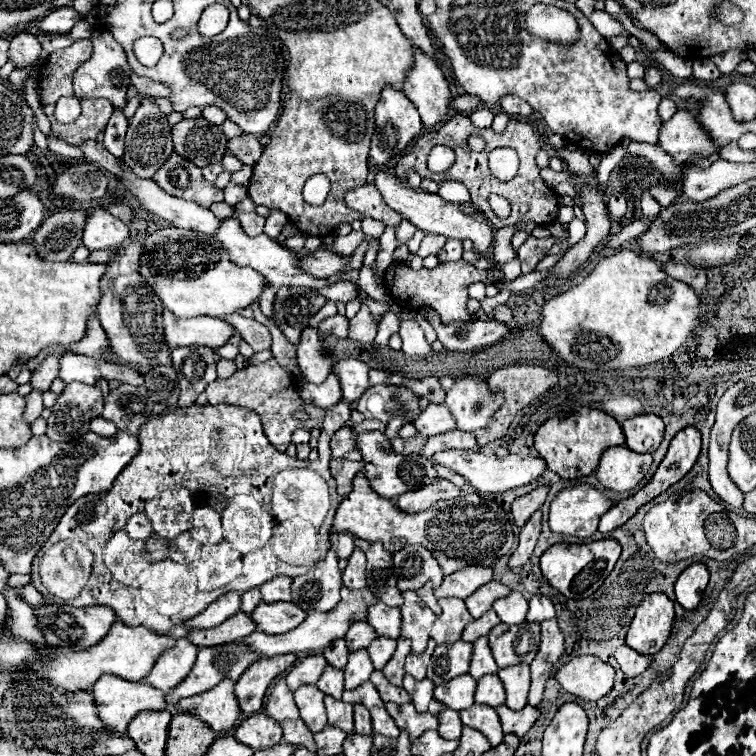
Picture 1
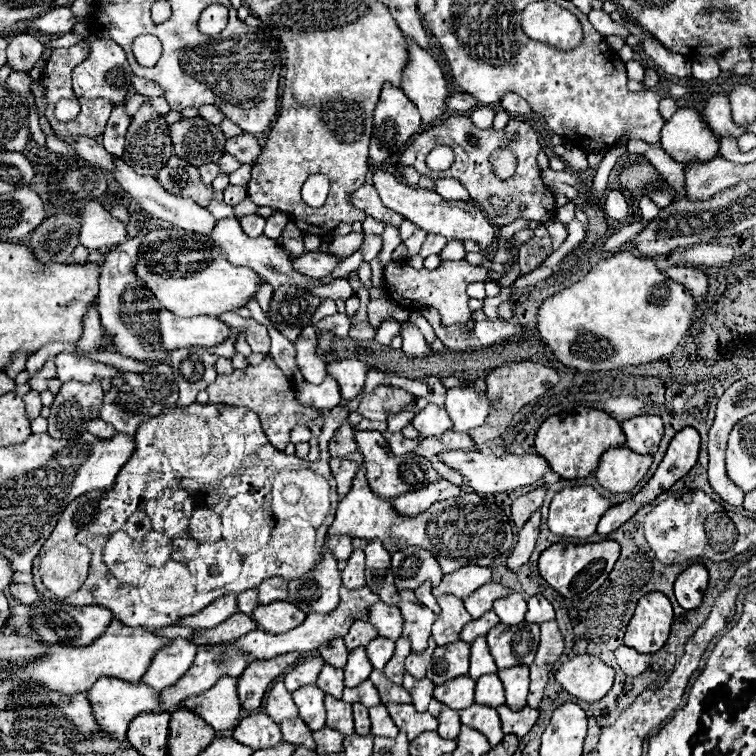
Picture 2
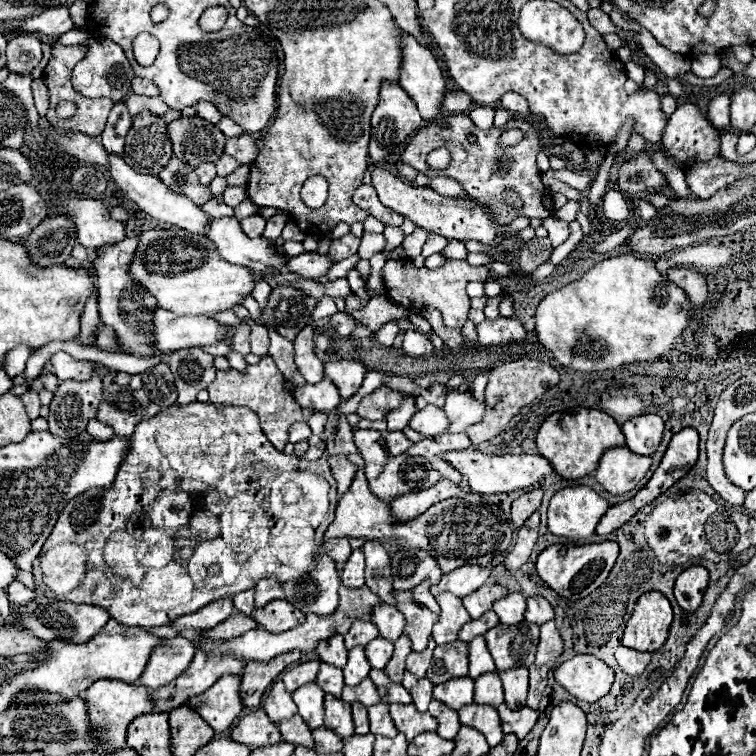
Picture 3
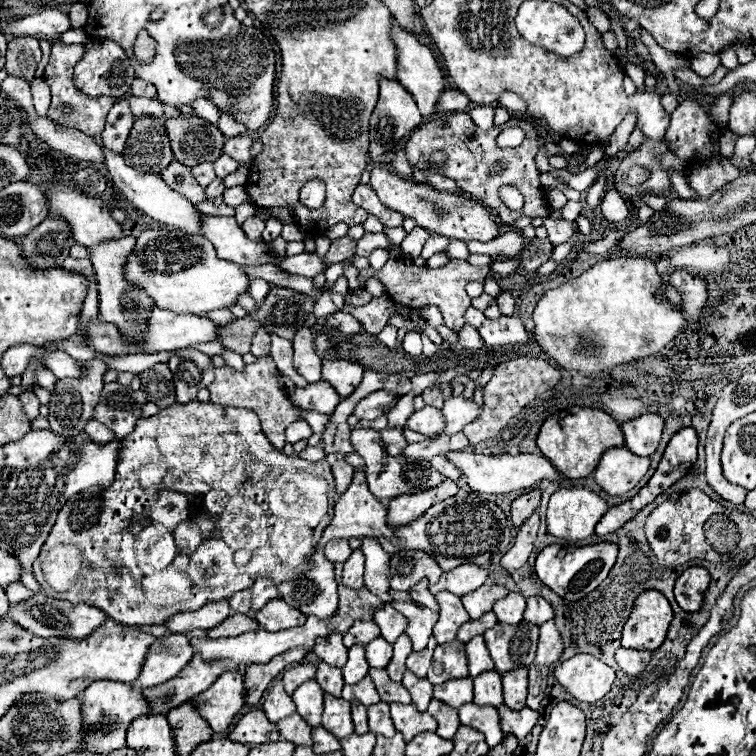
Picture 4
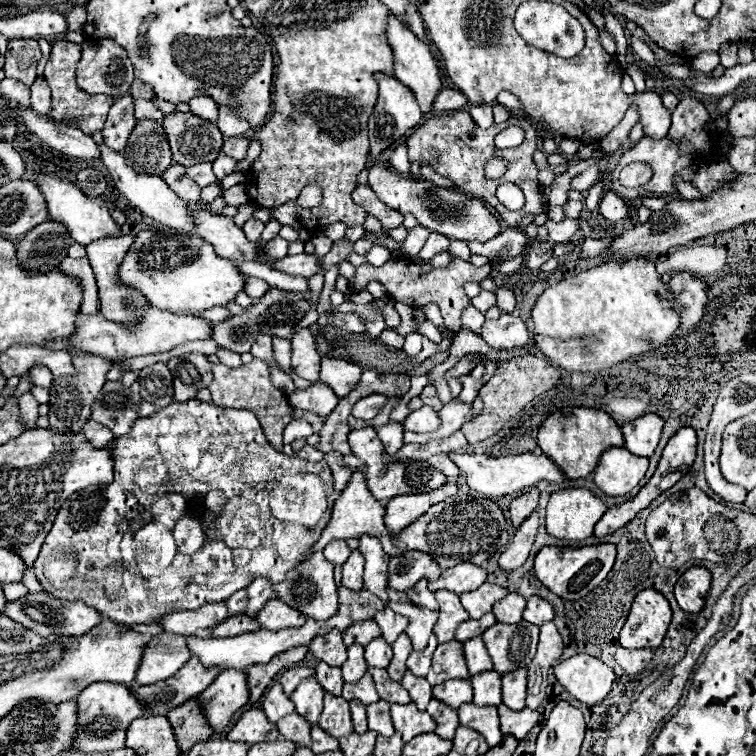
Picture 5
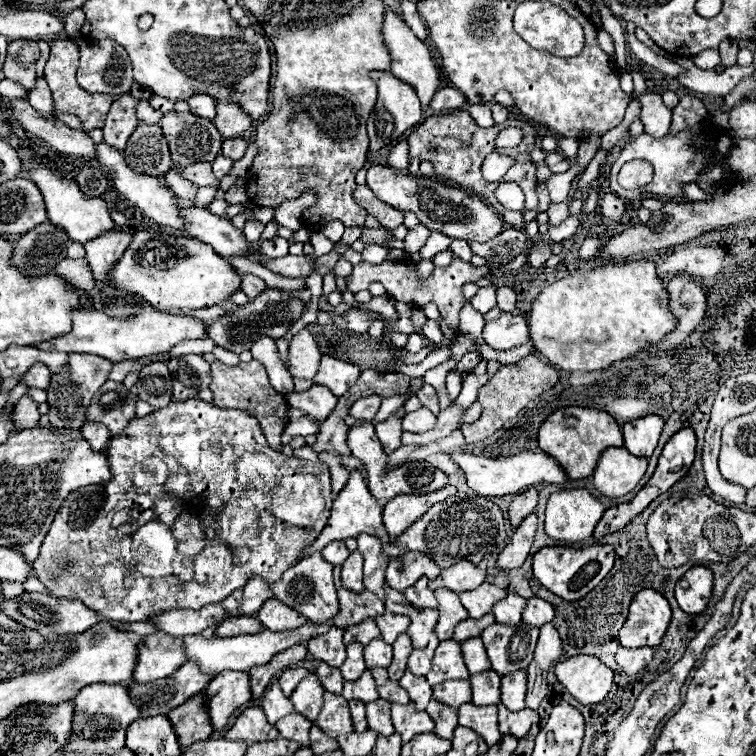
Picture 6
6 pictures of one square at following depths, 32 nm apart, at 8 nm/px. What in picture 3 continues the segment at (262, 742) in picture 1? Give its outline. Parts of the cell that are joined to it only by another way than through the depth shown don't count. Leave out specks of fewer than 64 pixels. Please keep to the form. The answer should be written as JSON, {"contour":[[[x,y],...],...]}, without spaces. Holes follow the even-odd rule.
{"contour":[[[258,710],[250,716],[244,716],[238,722],[238,726],[232,730],[232,740],[252,748],[262,748],[262,746],[278,744],[282,738],[280,738],[278,724],[274,724],[264,714],[264,710]]]}

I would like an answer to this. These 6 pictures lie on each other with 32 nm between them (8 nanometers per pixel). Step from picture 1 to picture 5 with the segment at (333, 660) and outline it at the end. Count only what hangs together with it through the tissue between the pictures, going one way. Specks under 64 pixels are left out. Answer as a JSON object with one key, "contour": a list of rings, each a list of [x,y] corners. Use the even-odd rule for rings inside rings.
{"contour":[[[332,630],[326,636],[316,636],[308,650],[318,660],[322,660],[322,662],[326,662],[330,666],[340,668],[346,662],[346,646],[342,644],[342,634],[338,630]]]}

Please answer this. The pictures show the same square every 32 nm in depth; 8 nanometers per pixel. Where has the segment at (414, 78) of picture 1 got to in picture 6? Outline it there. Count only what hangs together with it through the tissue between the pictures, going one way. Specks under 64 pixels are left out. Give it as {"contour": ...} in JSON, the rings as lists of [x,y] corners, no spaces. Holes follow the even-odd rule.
{"contour":[[[386,10],[382,34],[384,34],[384,42],[386,42],[390,56],[392,56],[392,74],[416,90],[420,104],[422,104],[422,110],[426,110],[430,106],[434,94],[440,88],[440,74],[438,74],[438,68],[430,56],[428,46],[422,40],[418,40],[412,34],[412,30],[406,26],[406,22],[398,14],[394,14],[392,10]]]}

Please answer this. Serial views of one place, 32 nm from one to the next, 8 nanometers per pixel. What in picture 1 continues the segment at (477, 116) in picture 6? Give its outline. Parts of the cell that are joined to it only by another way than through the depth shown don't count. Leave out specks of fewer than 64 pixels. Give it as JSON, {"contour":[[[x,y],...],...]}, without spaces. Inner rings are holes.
{"contour":[[[480,108],[480,110],[476,110],[476,112],[470,114],[472,124],[478,126],[478,128],[490,128],[492,118],[494,118],[494,114],[492,114],[488,108]]]}

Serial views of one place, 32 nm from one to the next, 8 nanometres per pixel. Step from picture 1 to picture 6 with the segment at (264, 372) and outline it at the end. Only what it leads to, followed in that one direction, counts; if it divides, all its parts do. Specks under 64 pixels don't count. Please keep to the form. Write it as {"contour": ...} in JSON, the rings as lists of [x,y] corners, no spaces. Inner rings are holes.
{"contour":[[[252,360],[252,362],[246,362],[246,364],[240,362],[238,366],[226,366],[222,362],[214,362],[212,364],[210,390],[214,394],[214,404],[216,406],[220,406],[220,408],[240,408],[240,410],[246,410],[252,416],[256,416],[260,426],[262,426],[262,432],[264,432],[268,444],[272,448],[280,450],[280,446],[282,446],[280,438],[282,438],[284,426],[290,422],[290,418],[288,418],[290,406],[288,406],[284,394],[276,392],[270,386],[268,372],[266,372],[262,362],[258,362],[258,360]]]}

